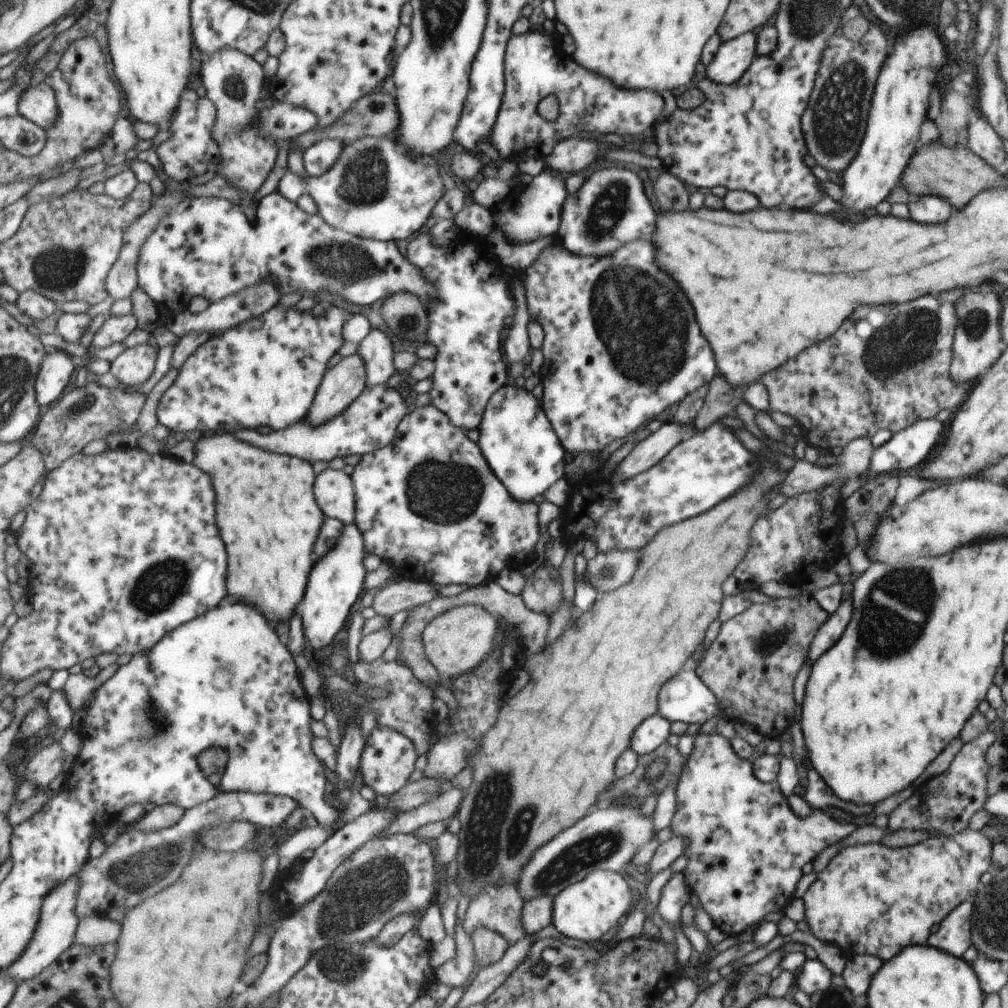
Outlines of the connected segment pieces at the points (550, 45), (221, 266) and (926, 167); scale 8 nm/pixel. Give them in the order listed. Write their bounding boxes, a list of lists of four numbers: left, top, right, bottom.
[[489,29,663,164],[137,191,435,318],[901,142,1005,208]]

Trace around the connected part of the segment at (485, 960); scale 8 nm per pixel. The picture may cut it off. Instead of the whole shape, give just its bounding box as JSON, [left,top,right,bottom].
[471,928,509,967]

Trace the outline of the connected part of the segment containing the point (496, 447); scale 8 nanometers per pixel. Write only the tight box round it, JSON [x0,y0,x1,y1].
[477,383,565,502]

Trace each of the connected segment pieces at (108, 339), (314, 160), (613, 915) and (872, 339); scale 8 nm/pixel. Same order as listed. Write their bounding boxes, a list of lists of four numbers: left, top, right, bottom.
[[90,313,137,348],[304,139,347,176],[551,870,633,942],[757,296,969,450]]

